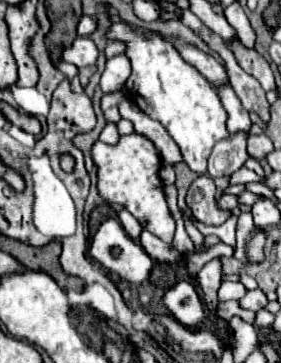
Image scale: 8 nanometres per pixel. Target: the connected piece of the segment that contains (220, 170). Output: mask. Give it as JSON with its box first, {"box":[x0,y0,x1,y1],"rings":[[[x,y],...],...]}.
{"box":[208,124,262,178],"rings":[[[252,124],[250,132],[234,134],[228,140],[218,142],[208,158],[208,174],[212,178],[218,178],[218,176],[230,176],[232,172],[236,172],[248,160],[248,152],[246,152],[248,136],[261,133],[262,130],[256,124]]]}

